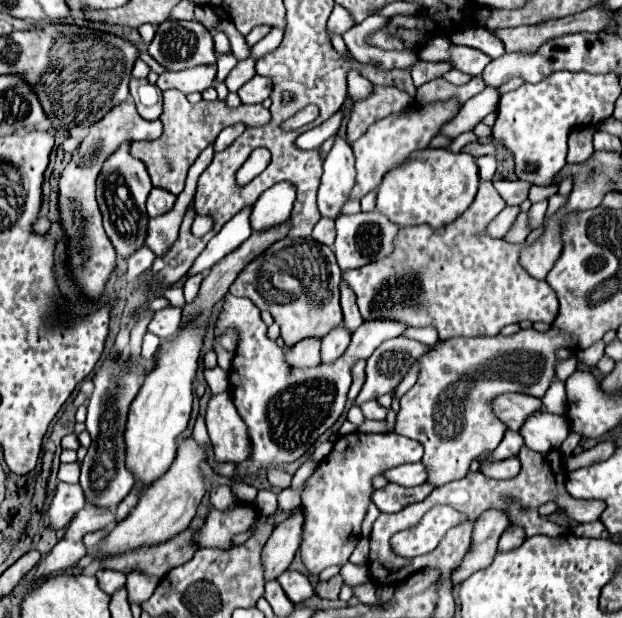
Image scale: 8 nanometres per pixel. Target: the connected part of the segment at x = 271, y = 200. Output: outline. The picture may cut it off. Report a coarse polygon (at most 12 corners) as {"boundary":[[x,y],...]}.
{"boundary":[[289,182],[265,190],[253,206],[253,230],[291,216],[297,190]]}

